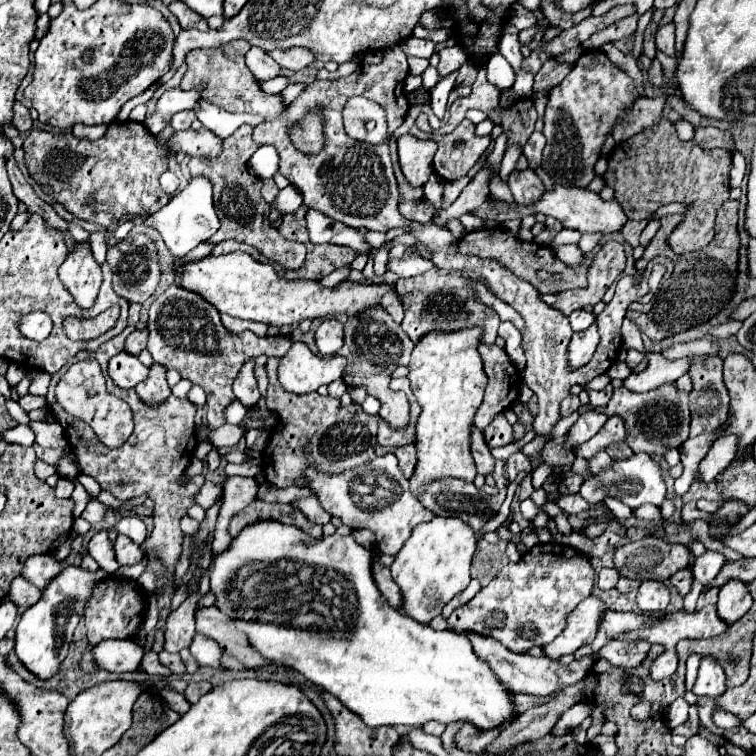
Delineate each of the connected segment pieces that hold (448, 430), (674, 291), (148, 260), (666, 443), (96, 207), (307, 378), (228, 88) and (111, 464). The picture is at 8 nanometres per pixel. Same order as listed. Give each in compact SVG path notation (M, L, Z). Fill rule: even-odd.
M481 326L457 330L457 332L429 332L413 348L409 362L409 380L413 394L421 406L417 422L417 466L409 478L411 494L417 498L437 478L465 478L473 482L477 466L469 452L469 434L473 426L473 414L481 406L487 386L487 374L483 370L477 346L481 344Z
M729 200L727 204L723 204L721 210L717 210L717 222L715 222L715 238L711 240L711 244L707 244L703 250L697 252L689 252L689 254L675 254L673 248L669 248L667 240L671 236L671 232L683 222L681 214L671 214L671 216L663 216L661 218L661 228L655 234L655 238L649 242L649 246L645 248L643 256L639 258L639 262L635 266L647 266L649 260L653 260L655 256L665 256L669 260L673 260L675 270L669 276L669 280L665 280L655 296L655 304L649 312L645 312L643 316L629 316L629 320L633 320L639 330L643 334L647 334L651 340L663 340L667 336L675 336L679 332L685 332L693 326L705 324L709 322L725 304L725 300L735 294L735 286L737 286L737 264L739 264L739 230L737 230L737 206L739 202Z
M125 238L107 250L107 264L113 270L113 290L117 296L123 296L129 302L143 304L149 296L153 296L159 280L161 280L161 262L157 254L157 246L153 240L133 240Z
M663 384L649 392L631 392L625 386L613 392L613 398L603 410L607 416L621 416L625 420L629 438L627 444L633 452L647 452L647 454L665 454L671 448L679 448L689 434L689 408L687 408L687 394L677 390L673 384Z
M115 122L107 126L107 132L103 138L91 142L83 138L75 138L71 132L59 132L59 130L31 130L23 142L25 150L25 166L31 174L31 178L43 188L45 194L49 194L53 200L63 204L69 212L73 212L77 218L91 220L101 224L103 228L119 222L121 218L133 218L141 214L153 214L159 208L163 208L169 202L169 196L159 186L159 176L167 170L169 158L177 152L185 152L189 156L197 156L203 160L217 158L223 150L223 140L213 134L207 128L201 130L181 130L175 132L171 138L167 138L165 144L159 144L155 136L141 124L141 122ZM87 194L95 194L95 202L91 206L85 204Z
M295 342L281 360L279 382L287 392L309 394L319 386L341 378L345 366L345 358L337 354L319 356L313 354L305 342Z
M237 40L227 42L217 48L203 48L203 50L191 50L187 54L187 72L181 80L183 90L193 90L197 84L205 84L201 90L201 98L207 100L213 106L219 106L227 112L247 112L247 114L259 114L265 120L275 120L287 114L287 104L283 102L281 94L267 94L261 90L257 80L253 78L251 70L245 64L245 54L251 48L249 42Z
M127 326L121 334L102 344L99 349L89 358L96 359L100 364L102 373L107 382L107 390L127 402L133 410L133 420L135 420L135 430L129 436L129 440L121 448L107 448L97 440L97 434L87 426L85 422L61 422L63 430L67 434L69 446L73 448L81 472L93 476L103 490L111 492L119 500L129 500L133 496L149 496L155 502L155 518L159 516L157 530L151 532L151 538L141 544L141 550L145 554L155 552L159 562L165 566L165 574L173 576L175 566L181 558L181 544L183 544L183 532L179 528L181 516L187 514L187 508L195 504L195 496L205 484L205 478L187 478L181 482L181 476L191 460L193 448L197 448L197 438L195 438L195 404L191 404L185 398L175 398L169 396L165 402L149 406L143 402L135 388L123 390L115 386L115 382L108 376L108 362L124 348L125 341L131 332L136 328Z

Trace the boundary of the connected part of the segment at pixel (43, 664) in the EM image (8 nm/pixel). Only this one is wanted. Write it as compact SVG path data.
M67 564L41 592L41 598L37 604L27 608L17 624L15 630L15 652L19 660L27 666L29 672L39 676L41 680L51 678L57 670L59 664L65 660L73 632L87 608L87 600L95 588L97 582L109 578L109 572L103 568L91 572L75 564Z

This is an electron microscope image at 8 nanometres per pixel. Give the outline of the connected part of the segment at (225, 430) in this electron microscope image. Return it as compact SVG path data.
M223 424L221 428L217 430L203 430L199 440L205 440L209 438L213 442L213 446L233 446L239 442L239 438L245 436L245 426L227 426Z

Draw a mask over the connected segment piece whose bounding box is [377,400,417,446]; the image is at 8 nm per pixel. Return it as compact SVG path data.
M411 400L411 426L407 430L395 430L393 426L389 426L387 422L379 422L379 432L377 432L377 440L381 442L381 446L405 446L405 444L413 444L413 432L415 432L415 422L417 422L417 402Z

